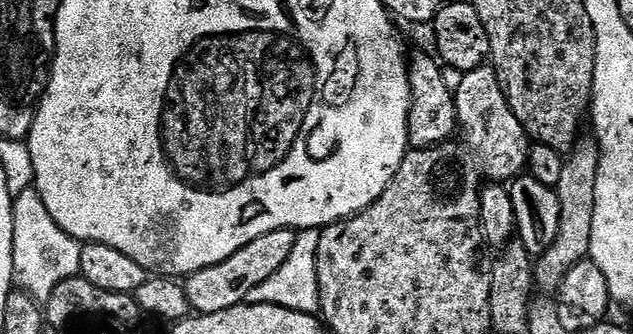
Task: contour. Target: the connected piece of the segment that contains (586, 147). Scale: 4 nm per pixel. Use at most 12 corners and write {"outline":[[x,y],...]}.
{"outline":[[576,138],[554,187],[557,238],[535,263],[544,292],[591,254],[599,143]]}

